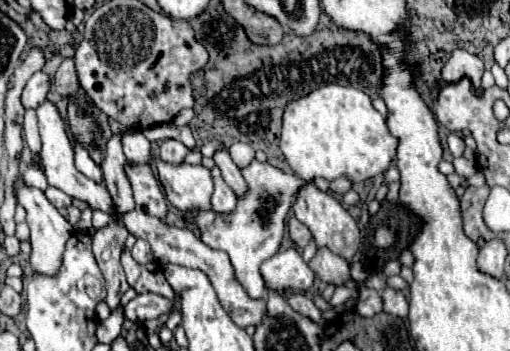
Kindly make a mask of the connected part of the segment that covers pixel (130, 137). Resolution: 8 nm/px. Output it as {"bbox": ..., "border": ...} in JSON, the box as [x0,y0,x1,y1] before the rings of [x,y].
{"bbox":[122,131,152,161],"border":[[[128,131],[122,135],[122,149],[128,161],[146,161],[152,147],[142,131]]]}

